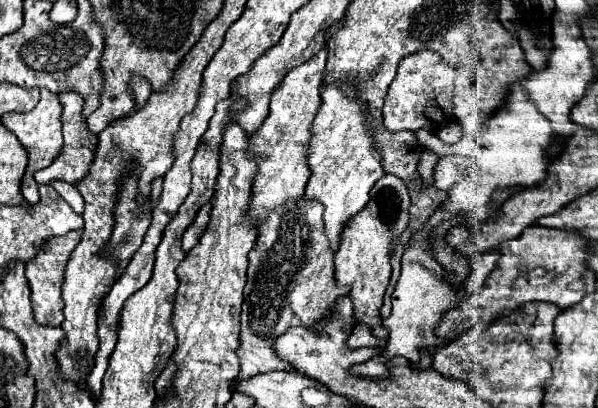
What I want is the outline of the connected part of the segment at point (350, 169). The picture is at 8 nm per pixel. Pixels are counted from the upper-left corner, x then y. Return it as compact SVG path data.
M321 85L321 99L321 109L311 123L311 139L307 145L307 167L311 177L303 197L307 201L319 201L325 207L325 235L335 253L341 243L341 229L345 229L349 219L367 205L371 187L385 175L385 171L381 155L377 155L373 147L369 123L365 123L369 121L369 113L365 113L367 105L351 101L337 85Z

